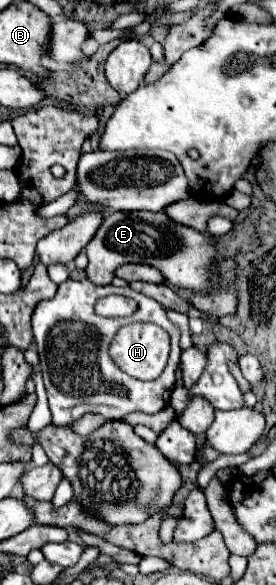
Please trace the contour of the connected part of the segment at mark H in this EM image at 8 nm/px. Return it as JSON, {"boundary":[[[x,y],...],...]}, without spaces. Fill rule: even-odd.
{"boundary":[[[130,324],[130,326],[124,326],[116,332],[114,340],[110,342],[110,348],[108,348],[108,354],[110,358],[114,360],[114,364],[138,378],[138,380],[154,380],[156,376],[160,376],[160,372],[164,370],[164,364],[168,360],[168,352],[170,352],[170,340],[168,340],[168,334],[158,328],[156,324]]]}

